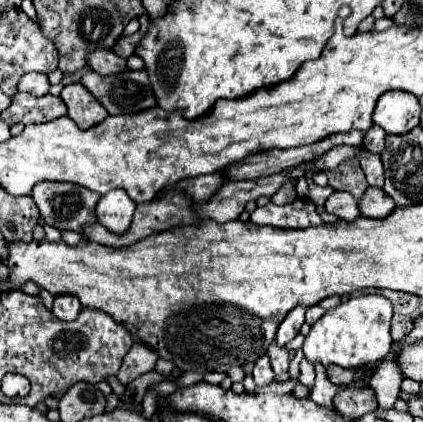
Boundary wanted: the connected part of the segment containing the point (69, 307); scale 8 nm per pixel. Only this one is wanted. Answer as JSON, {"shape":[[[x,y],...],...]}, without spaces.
{"shape":[[[58,295],[58,297],[54,299],[54,309],[52,309],[52,313],[54,313],[60,321],[74,321],[80,311],[82,311],[82,305],[78,303],[78,299],[76,299],[74,295]]]}

